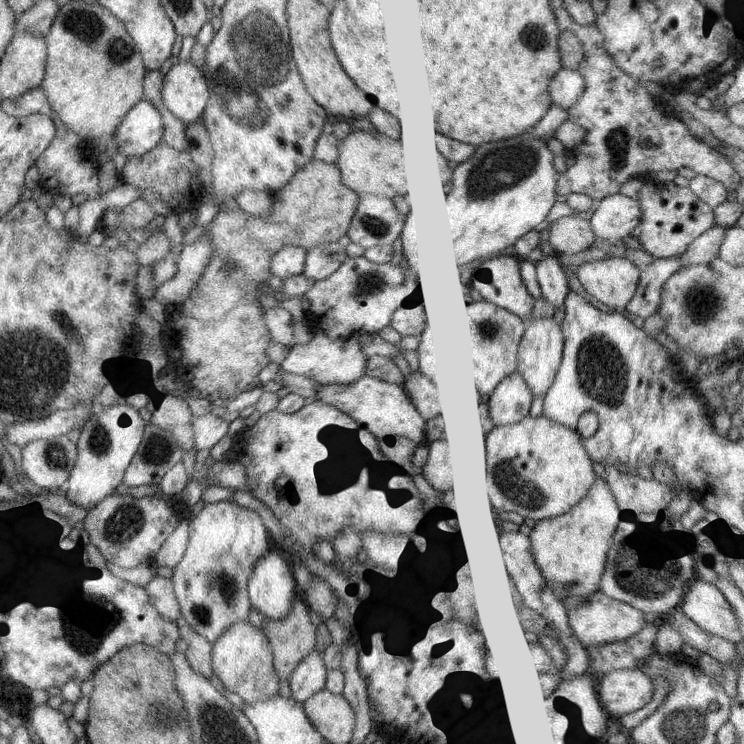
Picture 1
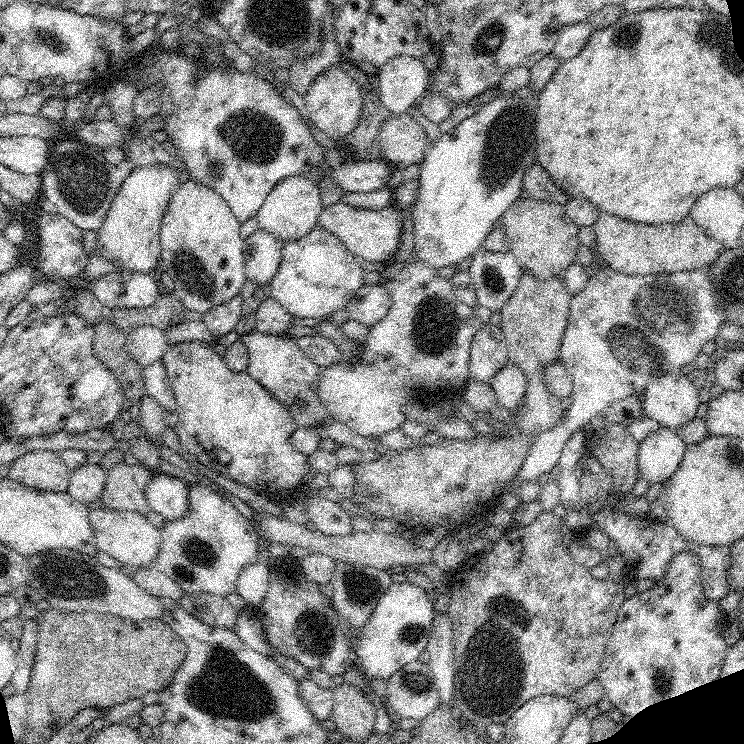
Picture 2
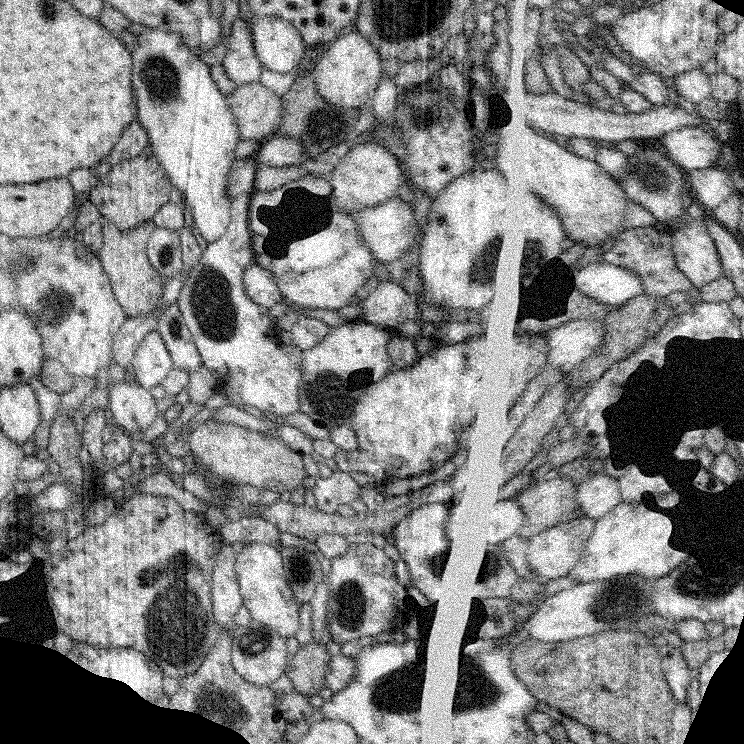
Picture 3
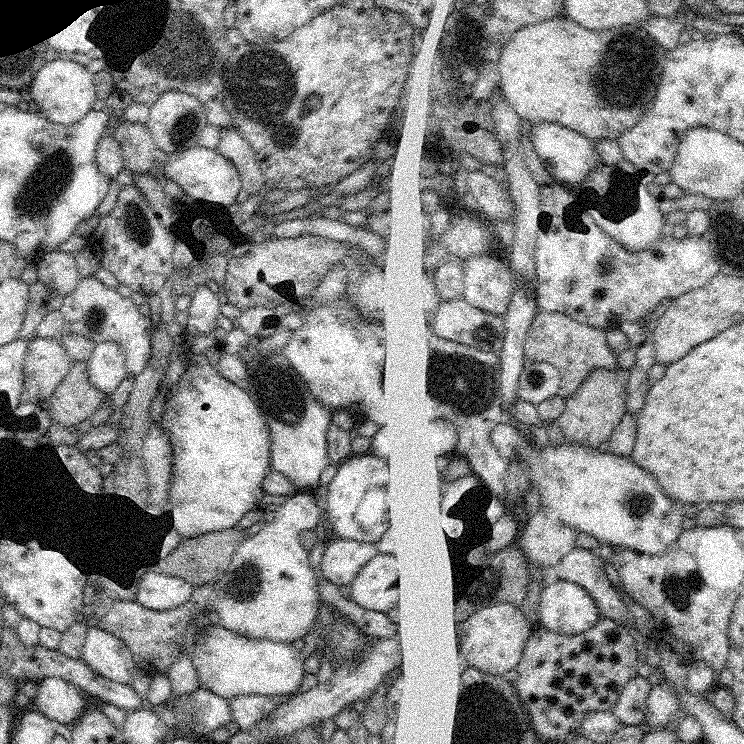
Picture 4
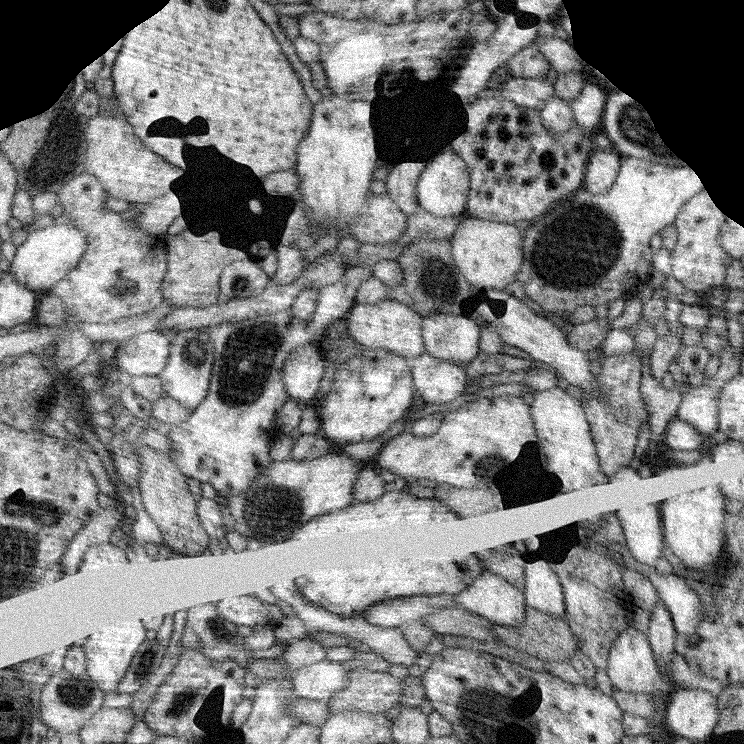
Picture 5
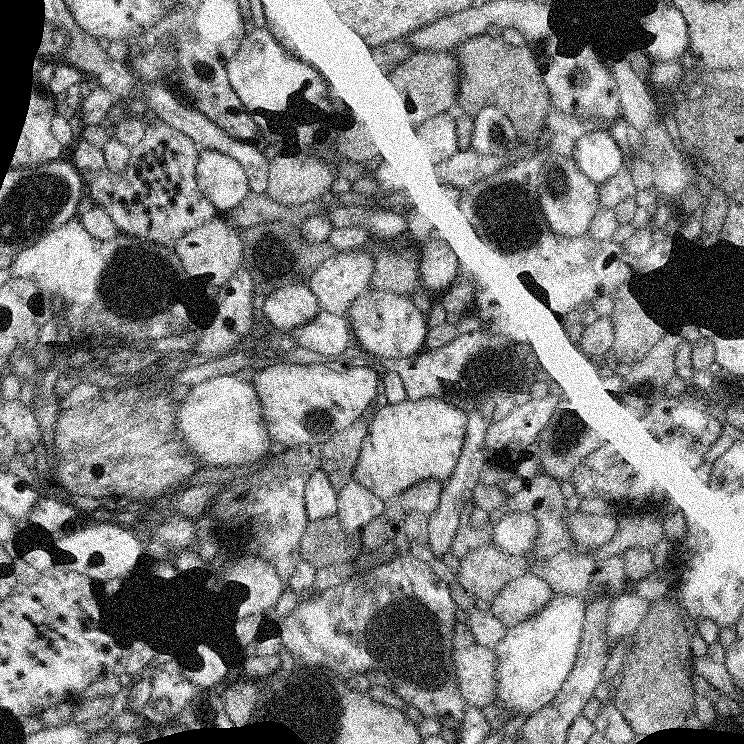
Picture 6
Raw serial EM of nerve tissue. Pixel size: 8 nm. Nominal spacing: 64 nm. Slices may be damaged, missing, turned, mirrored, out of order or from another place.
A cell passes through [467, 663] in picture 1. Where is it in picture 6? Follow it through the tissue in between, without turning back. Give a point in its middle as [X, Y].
[398, 625]

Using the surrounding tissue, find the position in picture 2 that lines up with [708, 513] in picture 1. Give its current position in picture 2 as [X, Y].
[85, 94]

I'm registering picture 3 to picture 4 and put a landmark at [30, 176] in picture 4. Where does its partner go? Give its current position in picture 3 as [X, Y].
[414, 707]

